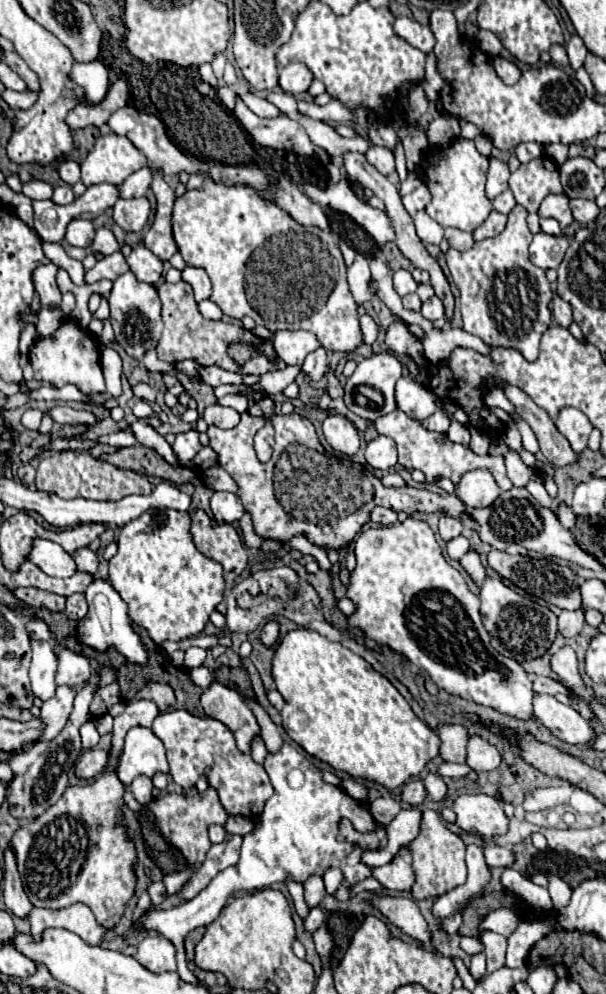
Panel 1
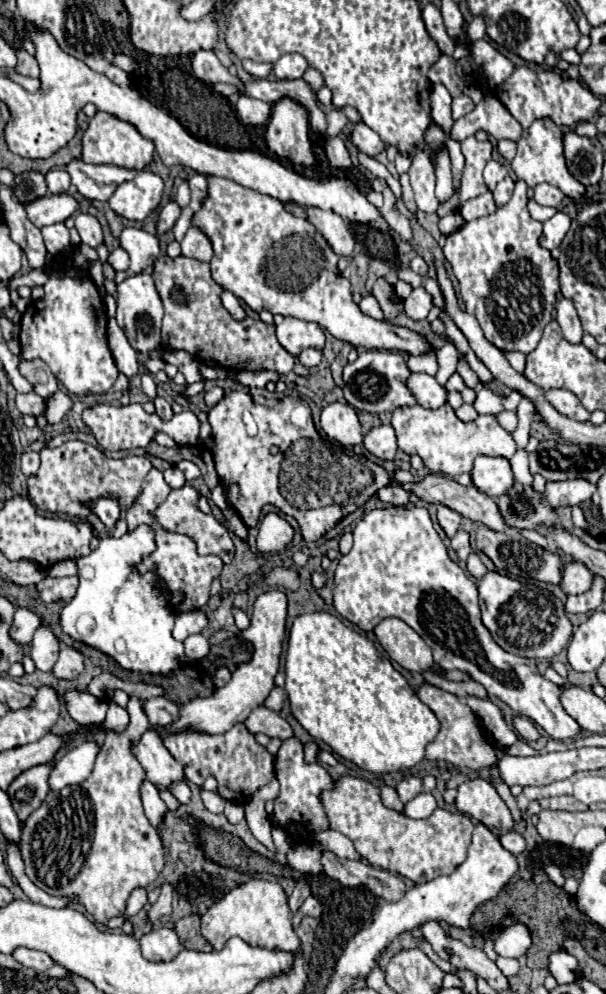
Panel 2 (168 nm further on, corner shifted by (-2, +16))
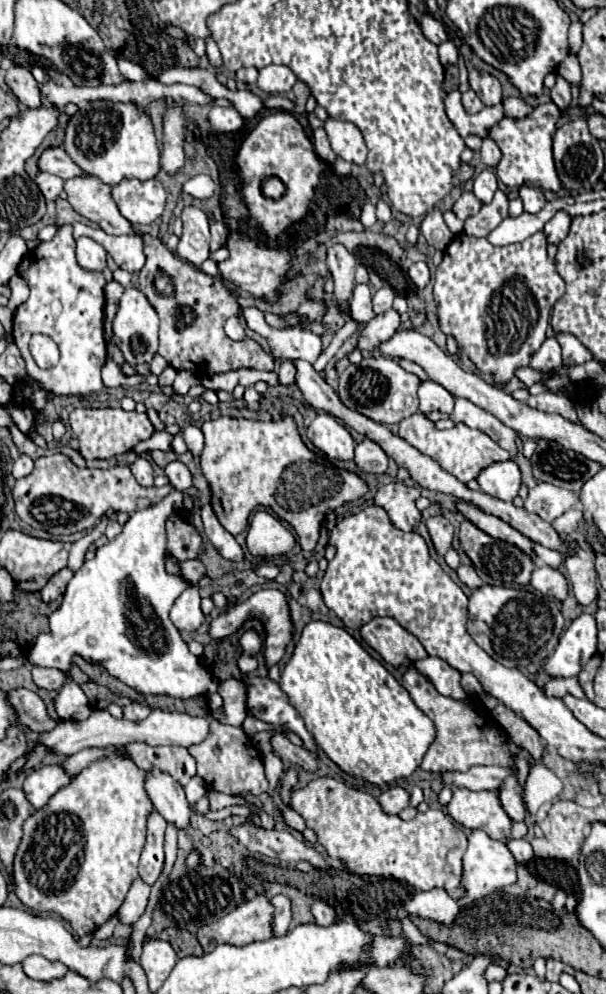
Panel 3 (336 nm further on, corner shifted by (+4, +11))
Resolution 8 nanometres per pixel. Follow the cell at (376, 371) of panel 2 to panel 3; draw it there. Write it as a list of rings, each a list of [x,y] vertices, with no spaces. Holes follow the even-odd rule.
[[[370,357],[362,359],[360,365],[348,365],[344,373],[340,375],[340,387],[338,395],[342,403],[382,425],[392,425],[400,423],[402,419],[414,415],[418,411],[418,385],[422,381],[404,371],[394,359],[390,357]]]

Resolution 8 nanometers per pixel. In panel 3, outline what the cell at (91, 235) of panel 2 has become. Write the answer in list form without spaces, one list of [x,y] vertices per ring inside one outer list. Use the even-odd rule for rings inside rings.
[[[78,237],[76,261],[86,271],[102,271],[106,267],[106,249],[90,237]]]

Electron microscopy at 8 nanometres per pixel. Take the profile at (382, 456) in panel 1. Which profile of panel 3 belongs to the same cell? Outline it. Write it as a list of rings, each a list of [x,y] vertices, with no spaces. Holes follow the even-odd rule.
[[[364,439],[362,443],[356,445],[356,455],[354,455],[354,463],[366,471],[366,473],[384,473],[388,467],[388,457],[386,453],[370,439]]]

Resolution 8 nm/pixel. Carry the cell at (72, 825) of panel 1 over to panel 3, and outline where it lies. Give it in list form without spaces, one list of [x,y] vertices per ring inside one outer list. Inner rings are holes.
[[[112,755],[112,757],[106,757],[106,759],[102,759],[102,761],[96,761],[96,763],[92,763],[90,767],[86,767],[80,775],[76,775],[72,781],[70,781],[70,785],[66,785],[66,787],[62,787],[58,793],[54,793],[52,797],[50,797],[50,801],[46,803],[46,807],[44,807],[44,821],[40,821],[40,815],[30,815],[28,819],[26,819],[26,823],[24,823],[24,837],[22,837],[22,841],[20,841],[20,847],[18,847],[18,851],[16,851],[16,859],[14,859],[14,883],[16,883],[16,895],[18,895],[18,899],[26,905],[26,907],[30,907],[32,911],[38,911],[38,913],[42,913],[42,911],[52,911],[52,913],[56,913],[56,915],[60,915],[64,921],[68,921],[70,923],[70,927],[72,927],[72,931],[78,935],[78,937],[84,937],[84,935],[88,935],[88,933],[94,933],[100,925],[104,925],[112,915],[116,915],[116,911],[120,909],[120,905],[122,905],[122,901],[124,901],[124,897],[126,897],[126,893],[128,893],[128,889],[130,889],[130,885],[132,885],[132,881],[138,877],[138,859],[140,859],[140,851],[142,851],[142,847],[144,847],[144,841],[146,841],[146,821],[148,821],[148,817],[156,811],[154,809],[154,805],[152,805],[152,801],[150,801],[150,797],[146,795],[146,789],[144,789],[144,779],[146,779],[146,771],[140,771],[130,759],[126,759],[124,755]]]

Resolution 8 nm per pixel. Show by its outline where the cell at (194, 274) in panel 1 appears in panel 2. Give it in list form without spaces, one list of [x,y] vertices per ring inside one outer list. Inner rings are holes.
[[[190,228],[186,232],[184,240],[182,240],[182,256],[196,258],[196,260],[202,260],[202,262],[210,262],[212,244],[198,228]]]

